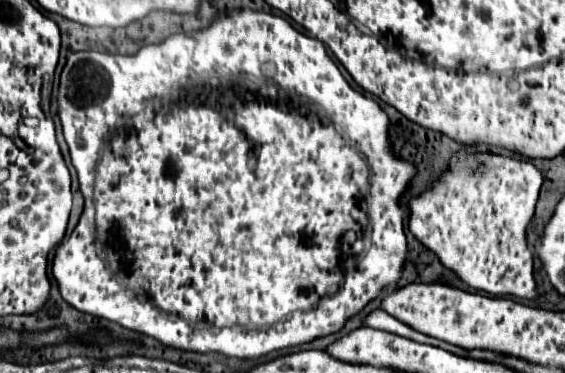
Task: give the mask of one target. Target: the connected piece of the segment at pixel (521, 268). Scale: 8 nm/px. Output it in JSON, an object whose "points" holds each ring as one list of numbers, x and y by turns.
{"points":[[460,149,460,153,450,159,450,167,442,175,442,181,436,181,430,191,410,201,410,231,466,285,494,296,512,295,520,299,536,299,532,253,526,245,526,227,532,219,542,181,544,175,526,159,502,157,494,153,468,153,466,149]]}

